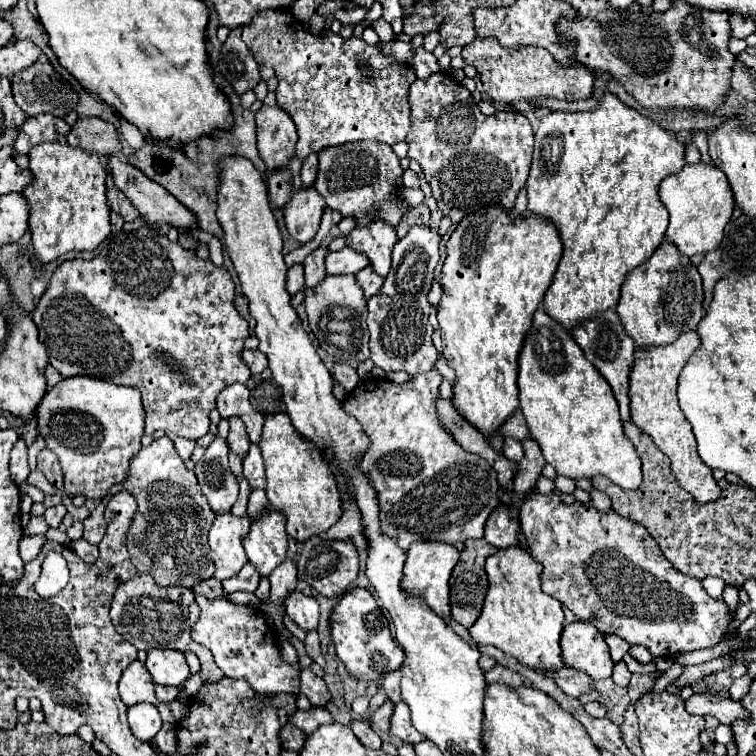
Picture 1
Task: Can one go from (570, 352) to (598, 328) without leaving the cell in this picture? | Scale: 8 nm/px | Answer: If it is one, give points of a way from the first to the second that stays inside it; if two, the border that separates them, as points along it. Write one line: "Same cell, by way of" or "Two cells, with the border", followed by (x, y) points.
Two cells, with the border (571, 331), (574, 340), (582, 349), (582, 352), (584, 352), (584, 356), (608, 381), (612, 389)

